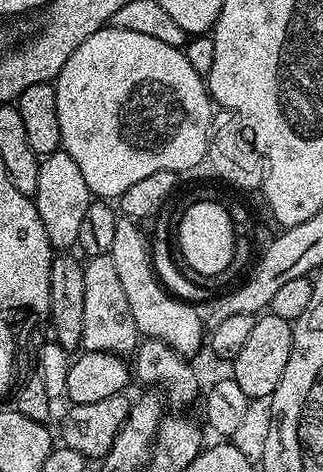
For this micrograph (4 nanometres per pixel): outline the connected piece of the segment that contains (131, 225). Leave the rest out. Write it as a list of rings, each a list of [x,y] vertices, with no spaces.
[[[120,217],[117,221],[117,230],[115,230],[114,236],[113,236],[113,245],[111,246],[111,253],[110,255],[113,257],[113,265],[117,268],[117,274],[121,276],[121,286],[125,289],[125,297],[129,300],[129,313],[133,313],[133,321],[137,325],[137,329],[139,330],[140,336],[146,337],[148,339],[159,339],[162,343],[165,345],[169,345],[171,348],[174,349],[174,351],[177,352],[177,354],[184,356],[184,357],[192,357],[191,355],[195,355],[199,351],[199,346],[204,346],[205,343],[205,329],[203,333],[203,323],[205,327],[205,319],[203,316],[203,319],[201,316],[198,315],[197,312],[194,311],[192,304],[190,302],[184,301],[174,295],[171,294],[170,291],[167,290],[166,287],[163,286],[162,283],[159,281],[159,276],[155,273],[155,266],[151,263],[151,245],[149,242],[149,235],[148,232],[145,230],[142,231],[140,224],[136,222],[134,219],[125,219]]]

